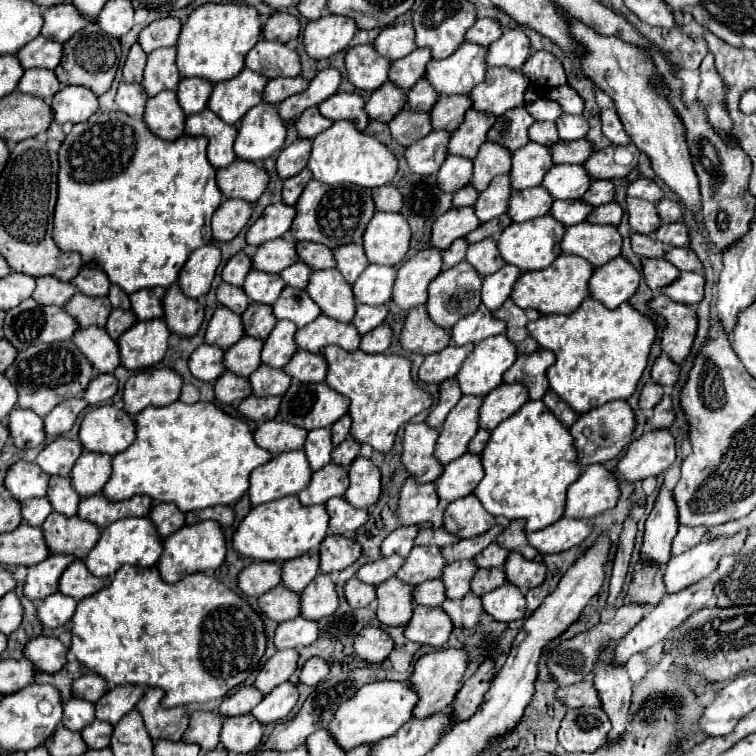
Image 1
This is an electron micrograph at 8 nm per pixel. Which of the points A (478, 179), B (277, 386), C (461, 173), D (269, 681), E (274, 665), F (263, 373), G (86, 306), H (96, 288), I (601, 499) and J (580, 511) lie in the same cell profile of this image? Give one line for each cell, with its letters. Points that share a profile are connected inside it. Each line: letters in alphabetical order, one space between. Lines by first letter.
A
B F
C
D E
G
H
I J

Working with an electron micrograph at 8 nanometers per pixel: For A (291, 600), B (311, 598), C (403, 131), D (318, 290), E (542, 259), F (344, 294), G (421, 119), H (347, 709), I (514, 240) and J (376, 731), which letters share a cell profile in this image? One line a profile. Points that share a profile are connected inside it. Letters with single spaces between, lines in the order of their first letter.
A
B
C G
D F
E I
H J

